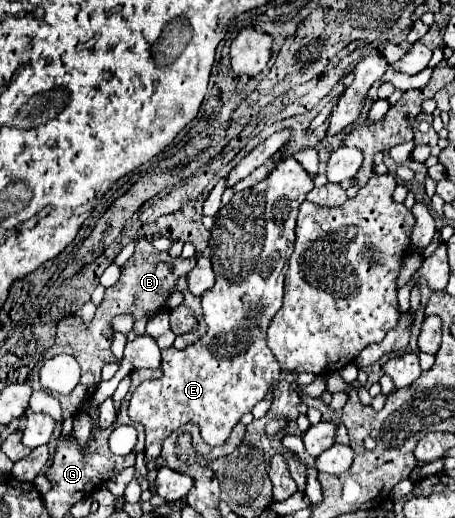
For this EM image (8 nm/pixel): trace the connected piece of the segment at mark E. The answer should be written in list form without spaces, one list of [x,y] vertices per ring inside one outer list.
[[[285,157],[277,167],[257,185],[235,193],[231,203],[219,209],[211,229],[211,263],[215,271],[215,285],[203,293],[203,317],[207,333],[185,349],[163,351],[163,377],[155,381],[143,381],[131,395],[129,417],[145,427],[145,463],[155,461],[161,453],[163,441],[181,425],[195,423],[201,429],[203,441],[209,445],[221,445],[231,429],[239,423],[241,415],[251,413],[271,385],[277,385],[281,369],[277,359],[267,347],[267,327],[273,315],[281,309],[283,301],[283,279],[287,273],[289,257],[295,249],[295,221],[297,209],[305,201],[305,195],[313,189],[313,177],[293,159]]]

